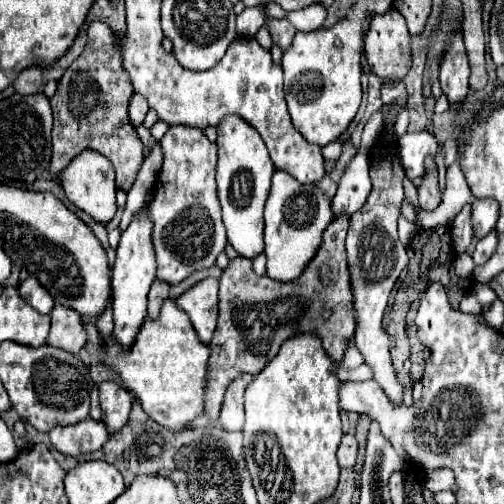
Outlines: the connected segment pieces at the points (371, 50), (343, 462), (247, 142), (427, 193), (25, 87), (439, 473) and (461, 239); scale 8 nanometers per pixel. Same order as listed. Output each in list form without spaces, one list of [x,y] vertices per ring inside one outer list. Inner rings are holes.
[[[391,8],[387,14],[375,16],[375,20],[371,22],[371,28],[365,38],[365,56],[367,56],[369,70],[377,74],[383,84],[387,80],[391,82],[391,80],[405,78],[407,70],[411,68],[411,36],[409,36],[405,18],[395,8]]]
[[[345,434],[343,442],[337,450],[337,458],[339,458],[339,466],[341,468],[353,468],[355,460],[357,460],[357,438],[355,434]]]
[[[237,114],[225,116],[217,124],[217,142],[215,144],[219,150],[217,198],[221,204],[223,224],[227,228],[227,240],[237,250],[239,256],[255,258],[265,248],[263,208],[265,208],[265,200],[269,196],[271,176],[275,172],[275,166],[267,154],[265,142],[261,140],[259,132]]]
[[[433,158],[425,160],[425,174],[421,184],[417,186],[419,206],[425,210],[433,210],[439,206],[439,186],[437,186],[437,164]]]
[[[31,66],[19,74],[19,78],[13,82],[13,88],[17,94],[29,96],[29,94],[39,92],[41,82],[43,82],[43,70],[37,66]]]
[[[435,470],[428,472],[426,475],[425,486],[431,492],[439,492],[439,490],[451,490],[455,484],[455,476],[451,470]]]
[[[471,204],[464,206],[457,218],[451,224],[451,236],[453,236],[453,248],[455,252],[465,252],[467,246],[473,240],[471,232]]]

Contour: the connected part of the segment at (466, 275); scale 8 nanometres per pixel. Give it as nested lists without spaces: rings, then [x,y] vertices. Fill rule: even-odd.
[[[459,254],[457,260],[455,260],[455,272],[459,278],[463,280],[469,280],[473,278],[473,270],[475,270],[475,262],[469,254]]]

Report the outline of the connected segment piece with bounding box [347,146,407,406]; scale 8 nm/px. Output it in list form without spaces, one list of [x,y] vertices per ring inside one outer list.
[[[391,146],[383,158],[373,158],[371,164],[373,190],[367,202],[351,216],[351,226],[347,232],[347,260],[351,268],[351,284],[355,294],[355,316],[357,316],[355,344],[363,354],[365,364],[371,366],[375,382],[385,390],[389,400],[399,406],[403,402],[403,386],[399,384],[395,370],[391,366],[389,336],[381,326],[381,318],[387,306],[387,286],[391,286],[391,280],[397,278],[395,272],[401,272],[403,266],[407,266],[405,246],[397,238],[397,218],[403,202],[401,182],[405,178],[405,172],[399,162],[399,156],[391,150],[395,148]]]

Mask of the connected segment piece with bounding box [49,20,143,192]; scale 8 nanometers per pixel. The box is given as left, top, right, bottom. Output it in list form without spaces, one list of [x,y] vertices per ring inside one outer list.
[[[101,20],[89,24],[89,40],[83,54],[67,68],[51,98],[53,108],[53,156],[49,174],[57,178],[67,164],[83,150],[95,150],[113,162],[117,172],[117,188],[129,192],[143,164],[143,144],[129,120],[127,106],[133,96],[133,84],[123,68],[117,50],[115,32]]]

